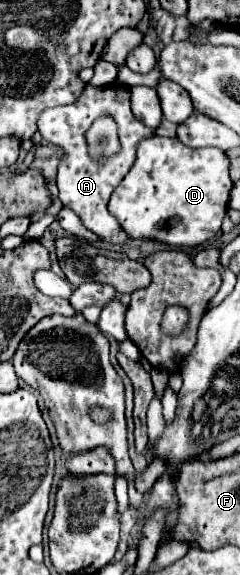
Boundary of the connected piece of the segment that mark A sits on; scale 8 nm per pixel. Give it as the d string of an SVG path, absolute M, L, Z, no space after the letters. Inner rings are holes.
M113 82L107 86L91 86L85 84L85 90L81 96L69 104L69 106L57 106L41 112L37 118L37 128L43 140L59 146L63 154L59 156L57 166L57 188L59 188L59 200L65 208L71 208L83 222L83 226L91 232L95 232L105 242L115 242L119 246L125 246L129 242L127 234L117 224L117 218L107 210L111 192L119 186L119 182L125 178L125 174L131 170L135 162L137 144L145 138L155 136L157 130L141 124L129 106L129 86ZM99 116L111 116L117 122L117 134L119 134L119 152L105 160L93 160L87 150L85 132L91 128L93 120Z

